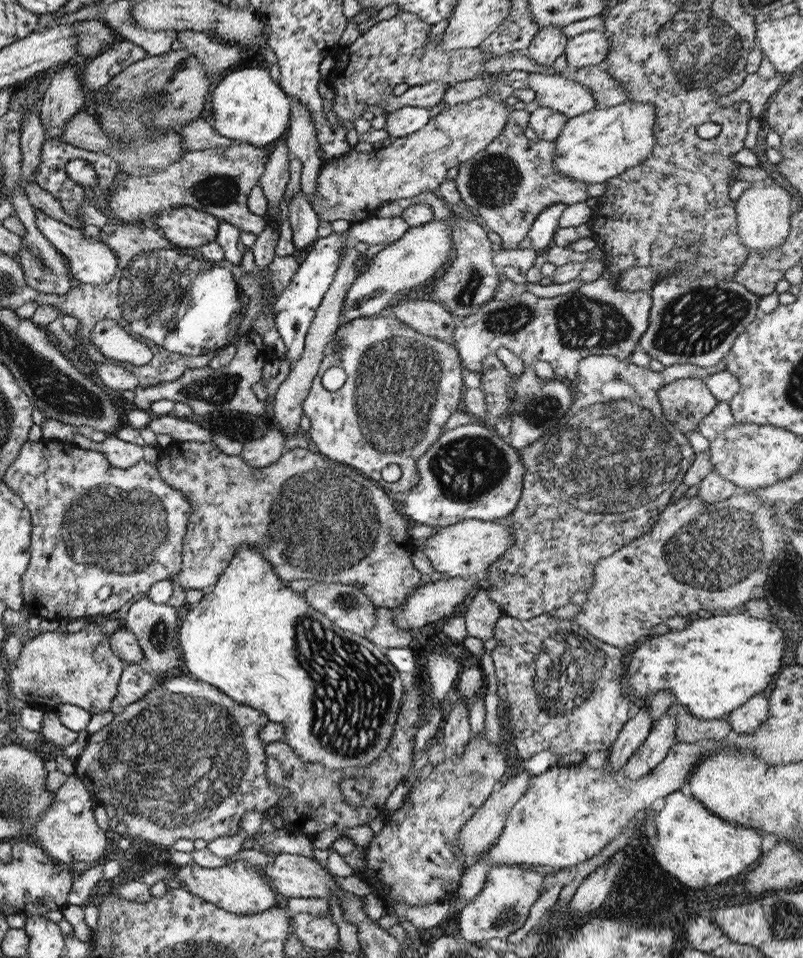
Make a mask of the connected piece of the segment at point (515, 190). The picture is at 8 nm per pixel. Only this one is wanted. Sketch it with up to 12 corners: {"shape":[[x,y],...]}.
{"shape":[[508,119],[457,166],[460,200],[500,249],[588,184],[551,170],[553,142]]}

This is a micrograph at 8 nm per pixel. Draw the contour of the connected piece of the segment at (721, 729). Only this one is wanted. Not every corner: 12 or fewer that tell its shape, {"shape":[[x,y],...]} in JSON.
{"shape":[[677,703],[665,713],[676,718],[676,742],[722,741],[731,734],[724,719],[698,719]]}

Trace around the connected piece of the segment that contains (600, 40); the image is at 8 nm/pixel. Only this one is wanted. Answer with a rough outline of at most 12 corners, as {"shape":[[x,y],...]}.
{"shape":[[586,31],[563,48],[568,70],[602,64],[605,34]]}

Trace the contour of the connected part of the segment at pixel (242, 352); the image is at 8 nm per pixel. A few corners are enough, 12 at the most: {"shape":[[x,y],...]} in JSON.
{"shape":[[251,329],[229,364],[184,370],[173,381],[135,387],[148,410],[163,398],[193,414],[218,410],[270,416],[251,386],[275,357]]}

